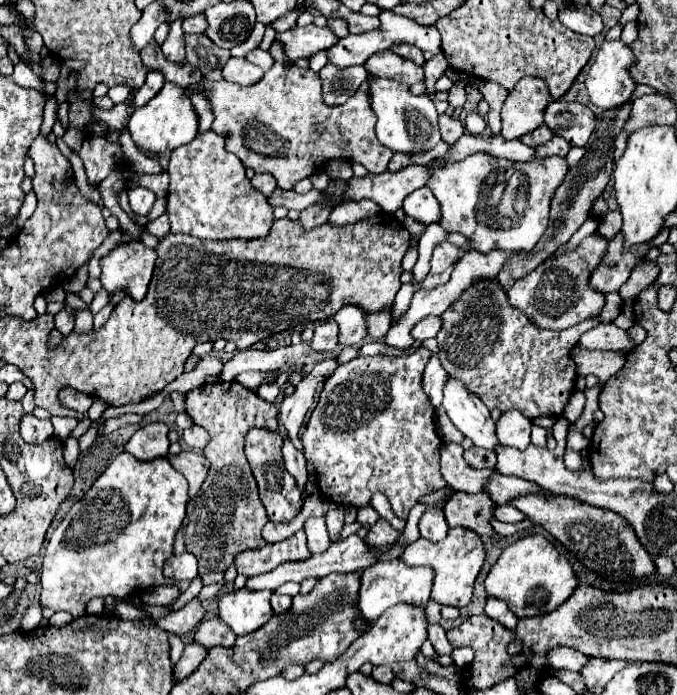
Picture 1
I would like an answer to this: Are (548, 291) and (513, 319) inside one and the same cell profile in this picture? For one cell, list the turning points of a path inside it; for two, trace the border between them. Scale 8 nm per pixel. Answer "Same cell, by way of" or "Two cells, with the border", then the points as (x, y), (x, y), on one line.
Two cells, with the border (507, 293), (509, 303), (514, 308), (524, 312), (537, 327), (553, 331), (565, 330), (584, 320), (599, 316), (600, 310), (604, 307), (604, 293)

